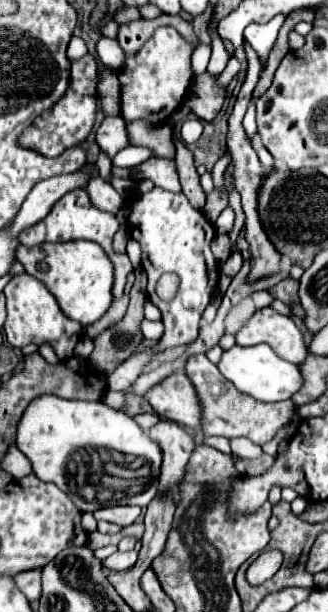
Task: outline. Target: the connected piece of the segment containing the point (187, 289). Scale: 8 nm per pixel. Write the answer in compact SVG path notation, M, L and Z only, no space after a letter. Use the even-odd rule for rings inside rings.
M153 187L153 191L145 195L137 193L133 201L133 213L129 217L129 231L131 231L131 237L137 239L141 245L143 269L149 275L147 295L151 303L161 311L165 333L153 347L145 351L137 351L137 355L131 355L115 369L115 373L107 379L107 387L111 391L123 391L129 385L133 385L133 381L143 373L143 369L149 365L153 355L169 347L187 345L197 337L199 319L211 301L211 293L217 285L217 275L219 275L219 263L215 261L209 249L209 243L215 237L215 227L207 223L201 211L191 207L191 203L187 201L183 193L179 195L169 193L161 187ZM171 271L179 275L181 285L173 301L161 301L155 293L155 283L163 273L171 273Z

